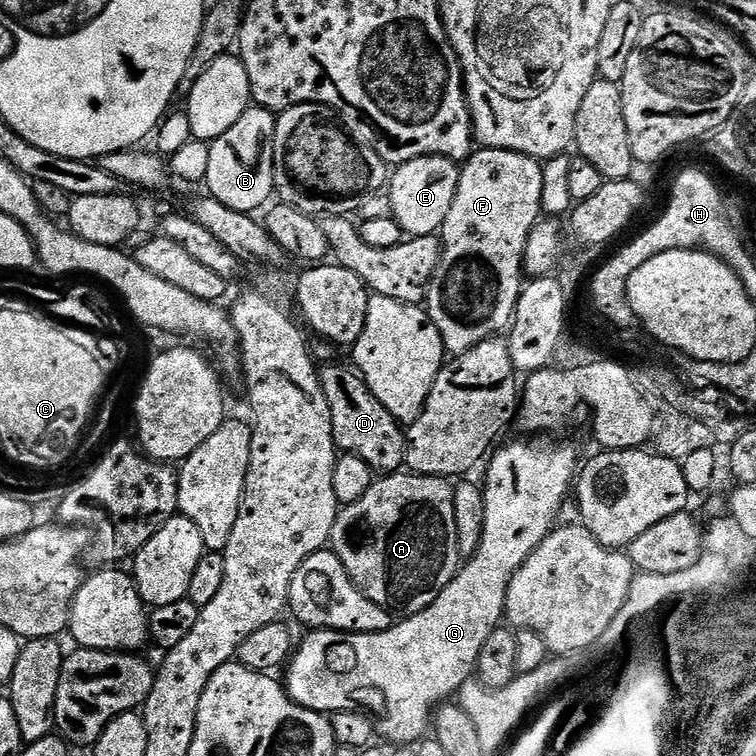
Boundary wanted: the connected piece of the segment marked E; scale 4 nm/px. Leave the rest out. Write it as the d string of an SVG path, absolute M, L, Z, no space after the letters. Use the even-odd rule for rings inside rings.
M423 156L399 165L391 173L390 183L386 191L392 203L392 219L400 225L401 233L413 236L436 236L440 227L446 222L446 214L450 214L450 202L454 202L454 194L458 194L458 178L461 165L445 156Z

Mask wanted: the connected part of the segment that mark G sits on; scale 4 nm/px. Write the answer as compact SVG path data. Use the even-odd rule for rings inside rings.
M533 439L533 444L516 440L505 448L497 447L491 453L487 461L488 473L482 479L484 525L478 550L467 557L463 567L442 594L426 606L426 610L397 619L385 632L312 630L301 644L299 641L295 645L286 664L286 691L297 704L325 714L359 710L372 717L377 737L381 741L389 740L392 746L412 746L425 739L434 709L455 697L460 687L469 683L475 673L478 650L482 650L482 642L490 638L504 615L504 599L510 578L514 578L522 562L530 558L532 551L552 531L564 499L567 496L569 499L573 491L574 477L578 472L575 450L568 444L548 445L540 440L543 439Z

